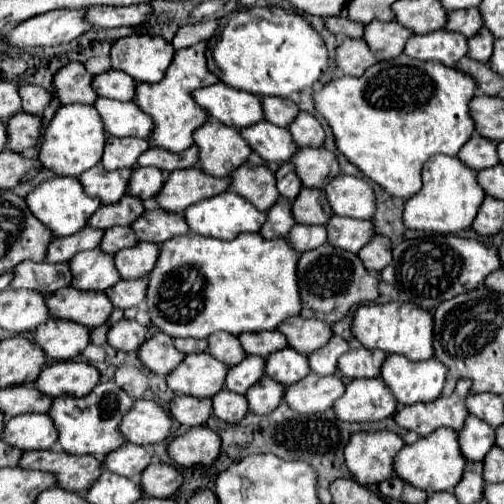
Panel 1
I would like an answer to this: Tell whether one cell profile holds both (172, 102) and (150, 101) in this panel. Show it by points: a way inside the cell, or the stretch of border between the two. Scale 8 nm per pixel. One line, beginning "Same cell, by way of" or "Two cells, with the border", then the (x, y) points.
Same cell, by way of (161, 104)

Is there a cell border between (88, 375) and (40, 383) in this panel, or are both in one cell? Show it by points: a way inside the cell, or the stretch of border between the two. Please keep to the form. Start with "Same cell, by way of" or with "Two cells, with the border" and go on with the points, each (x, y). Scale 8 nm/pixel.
Same cell, by way of (75, 371), (62, 383)

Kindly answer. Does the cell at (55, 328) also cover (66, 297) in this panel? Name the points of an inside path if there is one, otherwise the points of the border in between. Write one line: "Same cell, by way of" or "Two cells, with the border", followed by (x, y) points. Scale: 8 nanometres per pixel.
Two cells, with the border (50, 317), (62, 318), (63, 320), (72, 320), (73, 322), (78, 322), (79, 324), (89, 326), (89, 328), (92, 329)

